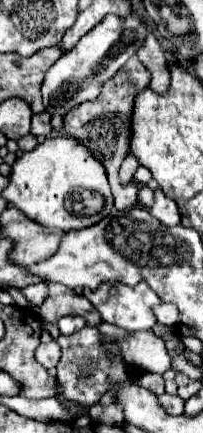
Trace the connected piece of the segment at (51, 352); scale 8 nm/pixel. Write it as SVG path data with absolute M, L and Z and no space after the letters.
M56 341L50 343L40 343L40 347L36 349L36 359L40 365L44 365L46 369L52 369L58 365L60 361L60 345Z

